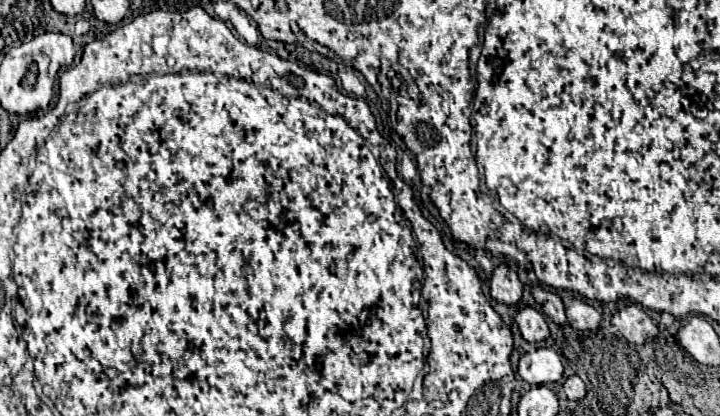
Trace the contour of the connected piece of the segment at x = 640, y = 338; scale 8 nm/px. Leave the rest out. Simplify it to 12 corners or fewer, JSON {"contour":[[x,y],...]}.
{"contour":[[626,305],[612,325],[636,345],[656,337],[658,327],[642,307]]}

